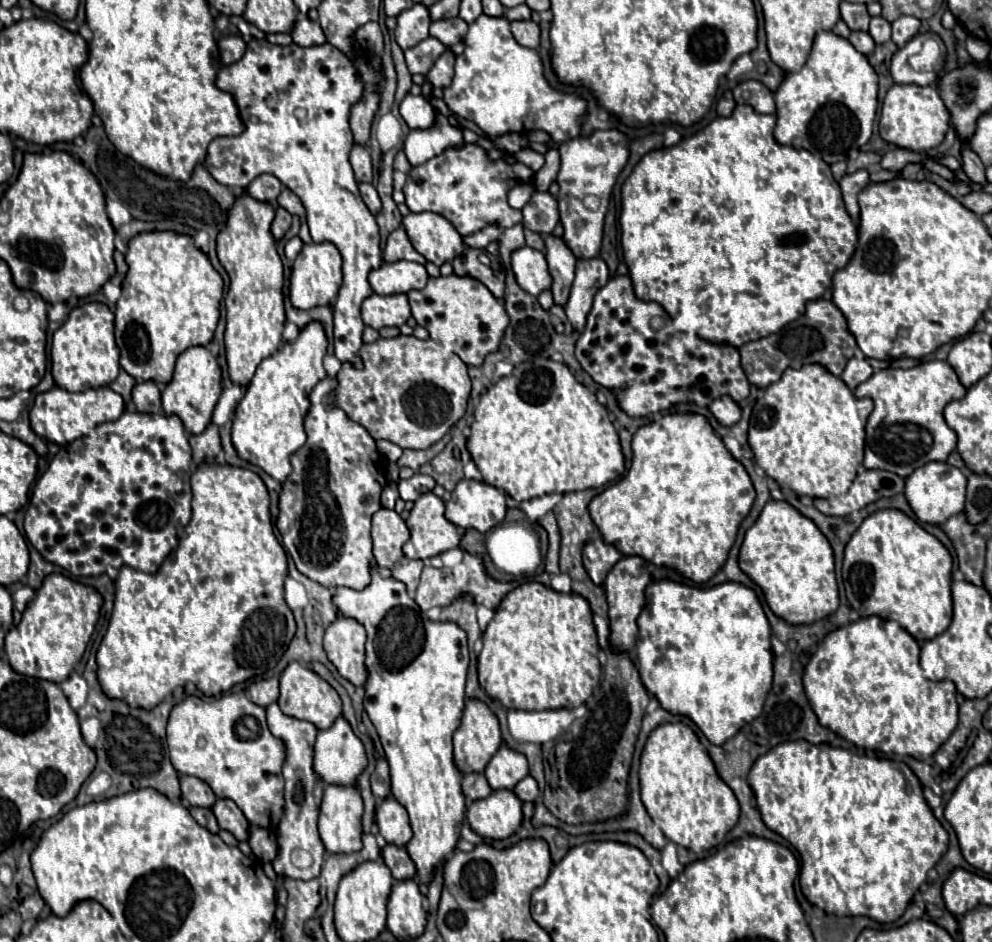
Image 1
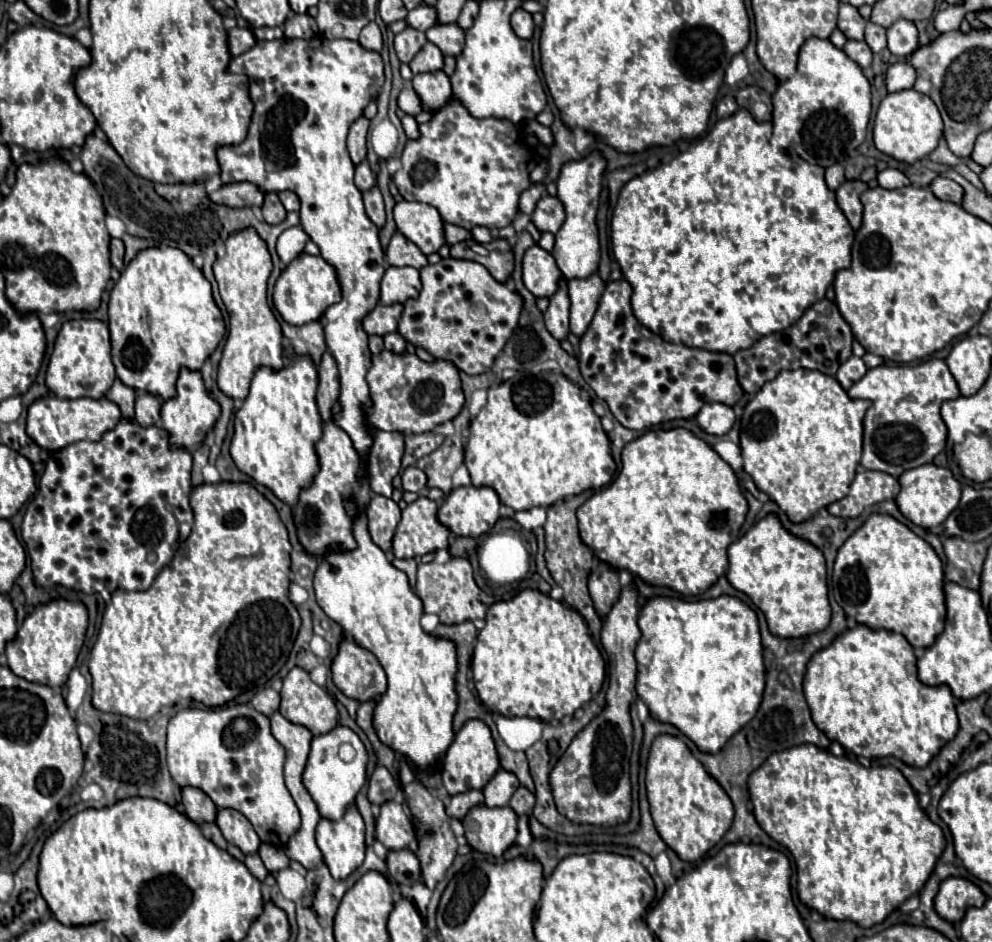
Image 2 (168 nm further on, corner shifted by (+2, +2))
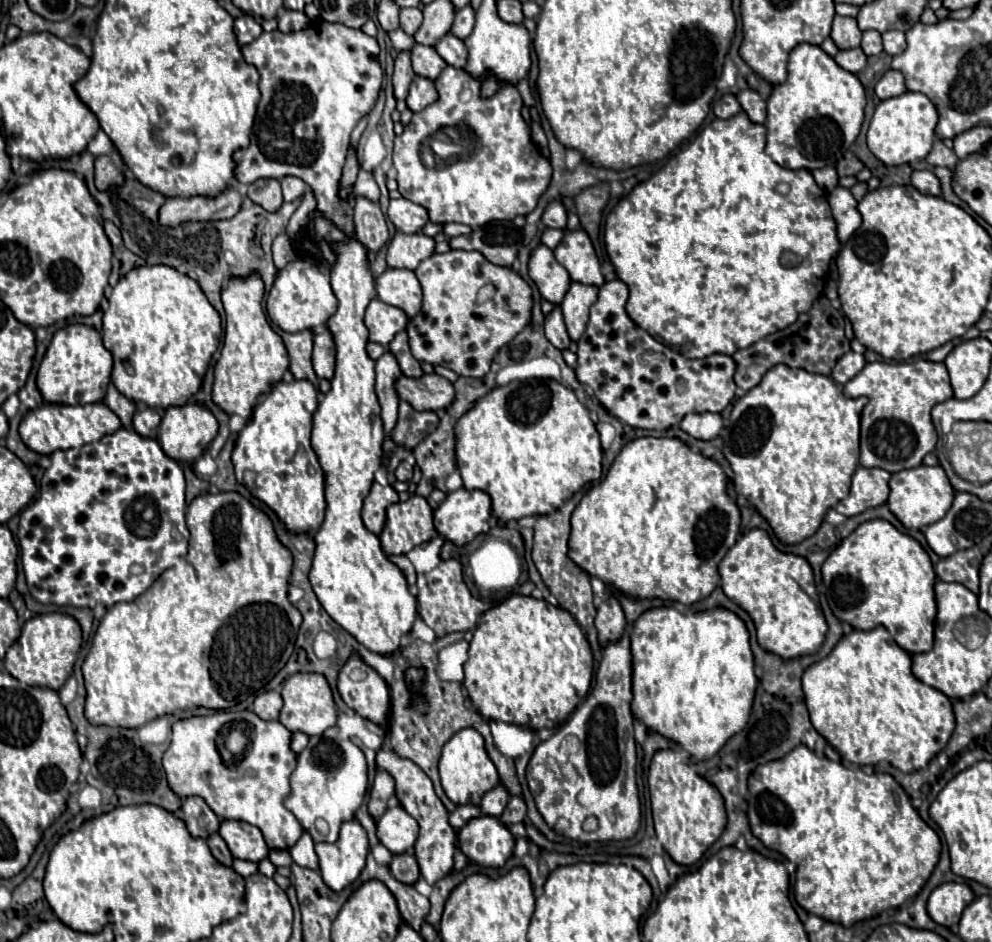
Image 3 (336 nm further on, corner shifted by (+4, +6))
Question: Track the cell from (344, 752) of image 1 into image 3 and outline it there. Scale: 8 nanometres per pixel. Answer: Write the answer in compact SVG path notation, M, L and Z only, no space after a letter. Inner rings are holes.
M329 727L323 735L311 737L309 745L297 759L297 767L291 775L291 795L285 799L285 807L301 821L313 841L337 841L339 825L355 817L355 811L363 803L367 791L367 759L365 753L351 741L339 737L339 727ZM323 817L329 823L329 833L321 835L315 827L315 819Z

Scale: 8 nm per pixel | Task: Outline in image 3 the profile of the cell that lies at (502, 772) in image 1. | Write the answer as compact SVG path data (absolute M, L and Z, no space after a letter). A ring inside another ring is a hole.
M499 783L499 785L493 787L489 793L483 795L483 799L481 799L481 811L483 811L485 815L499 817L499 815L503 813L503 809L505 809L507 801L509 801L509 791L505 789L503 783Z

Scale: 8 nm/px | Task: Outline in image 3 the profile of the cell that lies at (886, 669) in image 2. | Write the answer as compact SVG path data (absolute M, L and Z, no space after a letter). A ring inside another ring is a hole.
M875 627L871 631L855 629L841 637L825 659L805 669L803 693L813 727L839 751L839 755L855 765L877 765L887 761L905 773L923 769L931 757L947 745L955 729L949 697L913 677L911 655L893 641L885 627Z

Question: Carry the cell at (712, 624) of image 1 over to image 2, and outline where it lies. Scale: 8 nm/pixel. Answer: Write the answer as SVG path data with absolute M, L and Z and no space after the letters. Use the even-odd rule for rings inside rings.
M653 597L639 611L641 639L637 643L637 695L653 719L671 723L689 737L699 751L717 753L751 717L755 717L763 689L765 665L757 615L737 597L683 601L675 597Z

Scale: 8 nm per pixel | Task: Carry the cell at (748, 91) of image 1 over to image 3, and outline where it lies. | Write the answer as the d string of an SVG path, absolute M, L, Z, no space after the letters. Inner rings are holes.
M745 89L745 91L739 91L737 93L737 101L741 103L743 111L749 115L749 119L753 123L765 123L765 117L767 117L767 105L765 101L761 99L761 95L753 89Z

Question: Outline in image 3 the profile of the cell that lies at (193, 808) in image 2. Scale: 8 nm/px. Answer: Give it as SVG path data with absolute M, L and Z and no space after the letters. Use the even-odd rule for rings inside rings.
M185 797L181 811L183 821L193 837L207 839L219 829L219 817L213 813L213 809L209 809L209 805L205 805L201 797Z

